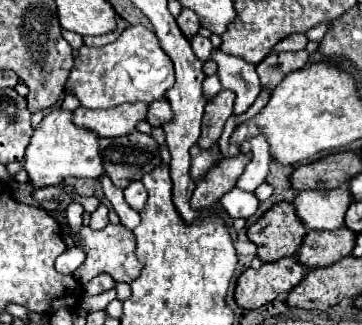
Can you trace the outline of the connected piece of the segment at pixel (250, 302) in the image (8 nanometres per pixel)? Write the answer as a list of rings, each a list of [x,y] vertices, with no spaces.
[[[296,256],[266,262],[258,270],[248,268],[236,284],[234,298],[242,308],[260,308],[278,296],[288,294],[306,274],[306,266]]]

